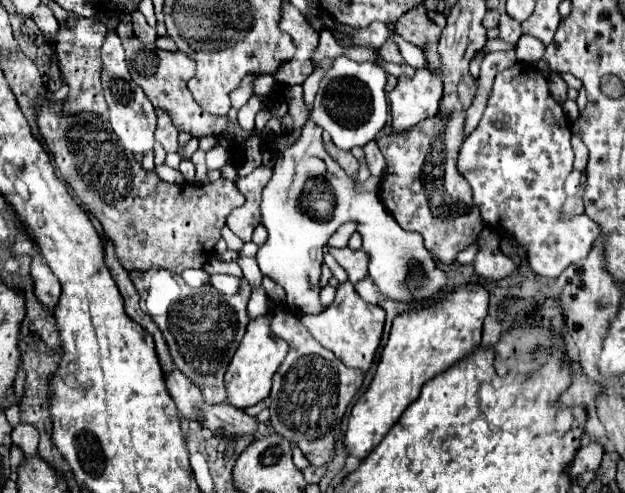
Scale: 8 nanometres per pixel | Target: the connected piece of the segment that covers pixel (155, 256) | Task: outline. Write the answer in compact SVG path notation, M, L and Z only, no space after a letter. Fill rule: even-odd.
M51 98L37 102L35 110L39 134L47 142L63 180L89 212L99 218L125 270L167 268L181 274L185 268L201 268L209 260L215 244L221 240L221 228L229 212L245 202L245 196L233 182L225 178L207 186L163 182L155 170L147 172L131 152L121 148L107 118L93 116L93 112L69 116L63 110L63 100L53 102Z

